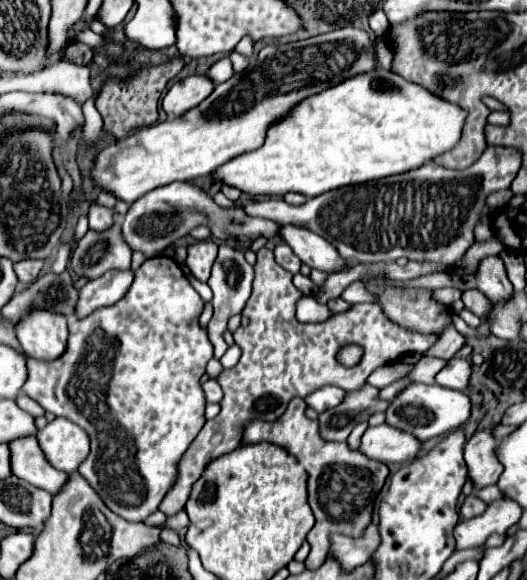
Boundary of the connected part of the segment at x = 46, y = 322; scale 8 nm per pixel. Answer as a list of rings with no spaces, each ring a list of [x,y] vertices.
[[[34,312],[16,326],[16,336],[28,358],[52,362],[66,352],[68,324],[64,316]]]

